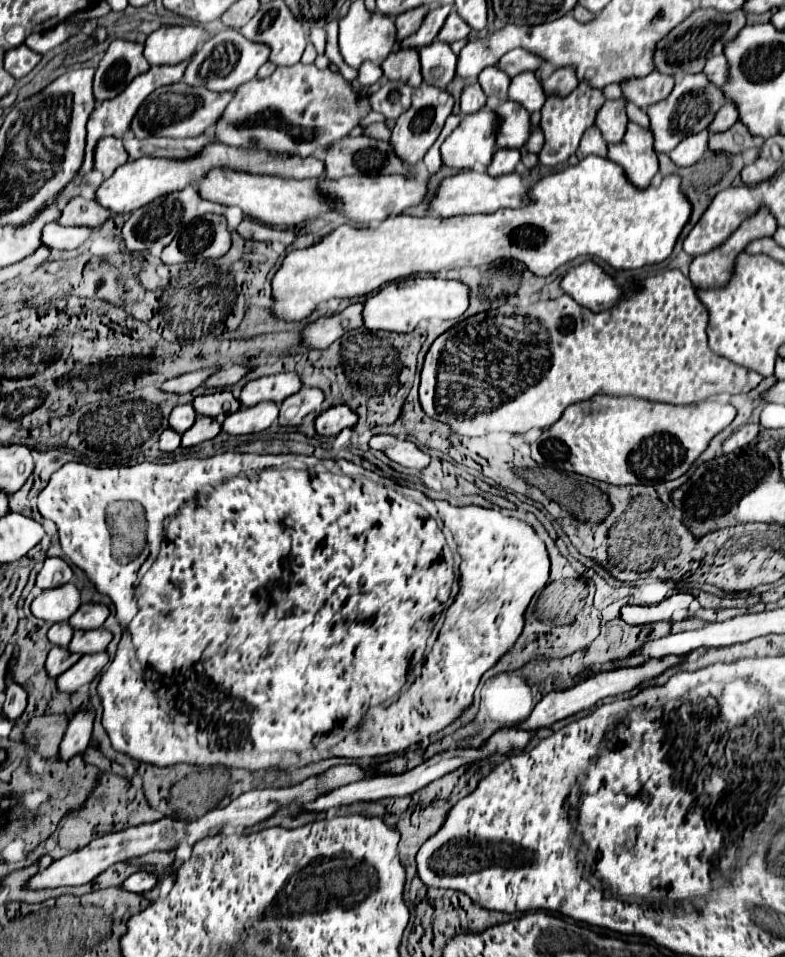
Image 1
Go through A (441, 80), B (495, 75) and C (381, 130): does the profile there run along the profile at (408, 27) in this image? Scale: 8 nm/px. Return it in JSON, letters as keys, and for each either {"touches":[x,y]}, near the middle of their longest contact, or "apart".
{"A":"apart","B":"apart","C":"apart"}

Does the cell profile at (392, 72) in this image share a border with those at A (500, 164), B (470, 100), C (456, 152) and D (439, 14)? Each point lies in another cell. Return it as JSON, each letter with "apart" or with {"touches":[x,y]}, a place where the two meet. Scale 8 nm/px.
{"A":"apart","B":"apart","C":"apart","D":{"touches":[409,47]}}

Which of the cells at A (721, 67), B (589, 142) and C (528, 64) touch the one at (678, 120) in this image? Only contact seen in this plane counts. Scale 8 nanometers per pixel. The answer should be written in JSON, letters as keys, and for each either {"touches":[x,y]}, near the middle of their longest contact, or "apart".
{"A":{"touches":[708,80]},"B":"apart","C":"apart"}

